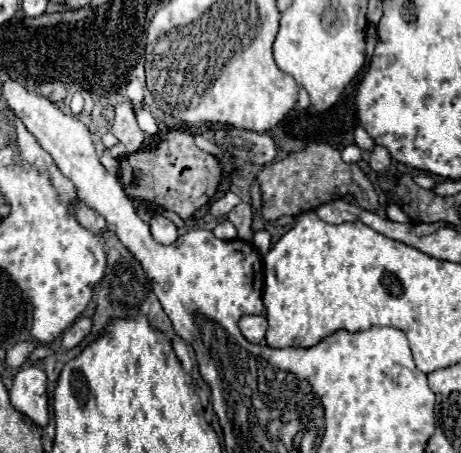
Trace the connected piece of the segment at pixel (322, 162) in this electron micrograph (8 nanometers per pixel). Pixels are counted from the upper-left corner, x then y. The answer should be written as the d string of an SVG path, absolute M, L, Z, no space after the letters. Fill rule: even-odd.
M310 142L302 150L288 154L282 160L276 160L264 166L258 174L258 182L262 188L262 216L266 220L278 220L282 216L298 216L308 210L316 210L320 204L352 196L358 206L370 212L378 212L378 194L366 174L358 168L358 164L346 164L340 158L340 152L330 144Z

